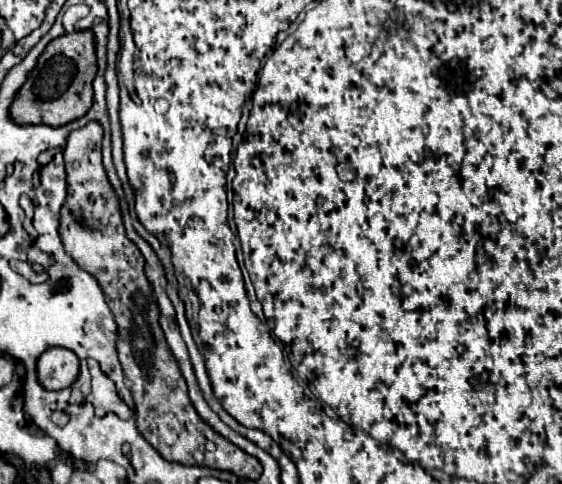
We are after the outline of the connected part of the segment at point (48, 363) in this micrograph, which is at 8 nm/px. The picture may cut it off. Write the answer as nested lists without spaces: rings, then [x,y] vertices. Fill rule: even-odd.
[[[49,348],[37,362],[37,374],[47,390],[69,388],[79,376],[79,358],[67,348]]]

